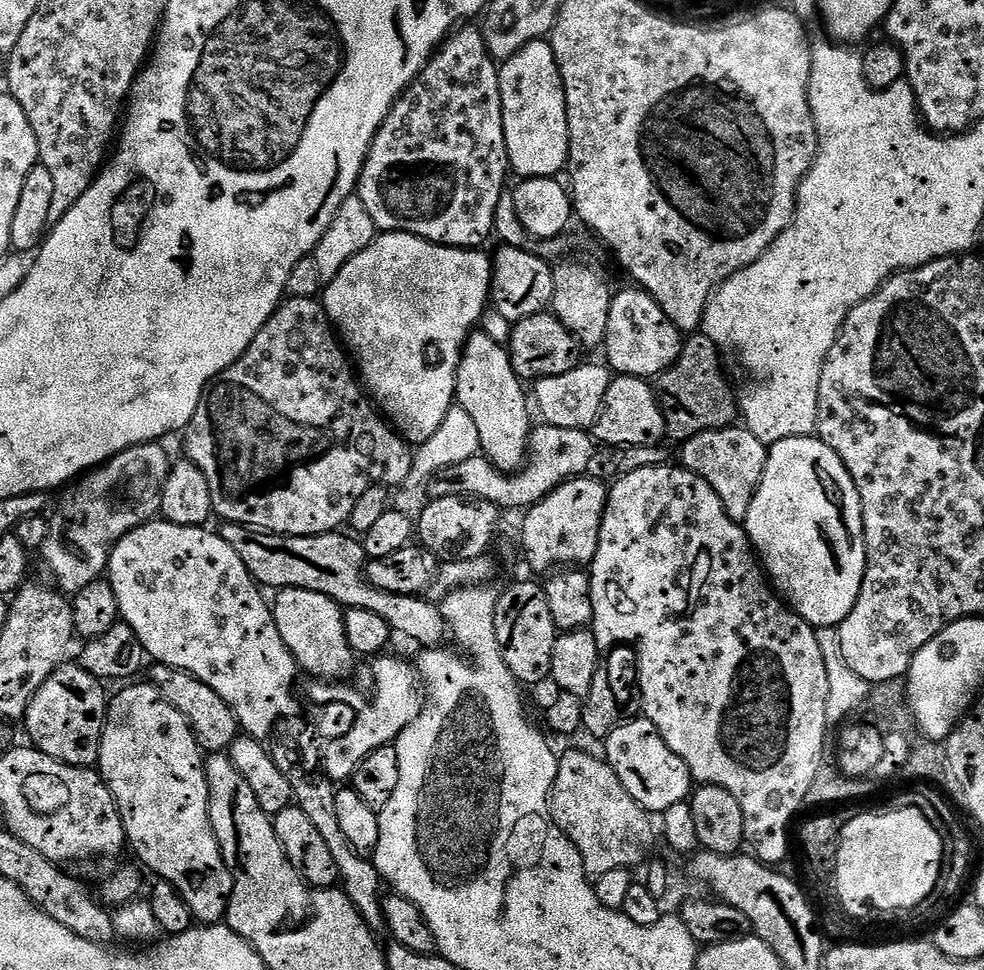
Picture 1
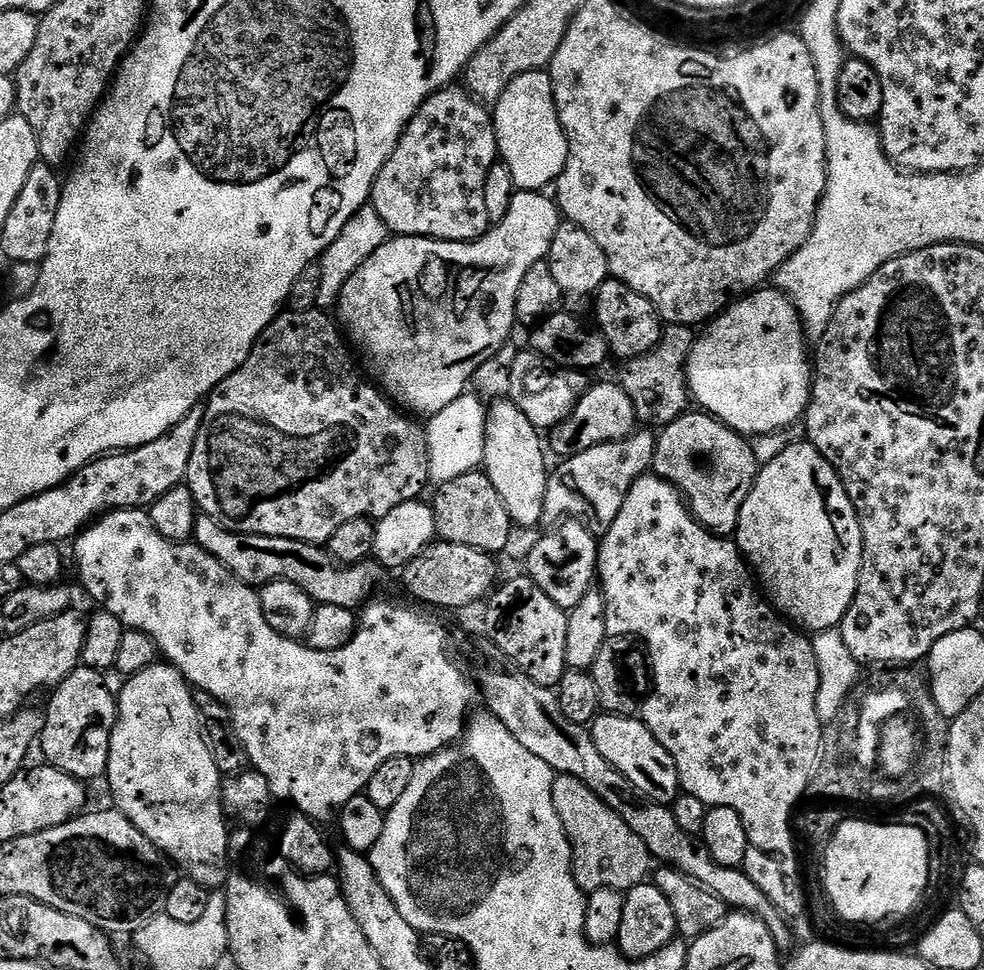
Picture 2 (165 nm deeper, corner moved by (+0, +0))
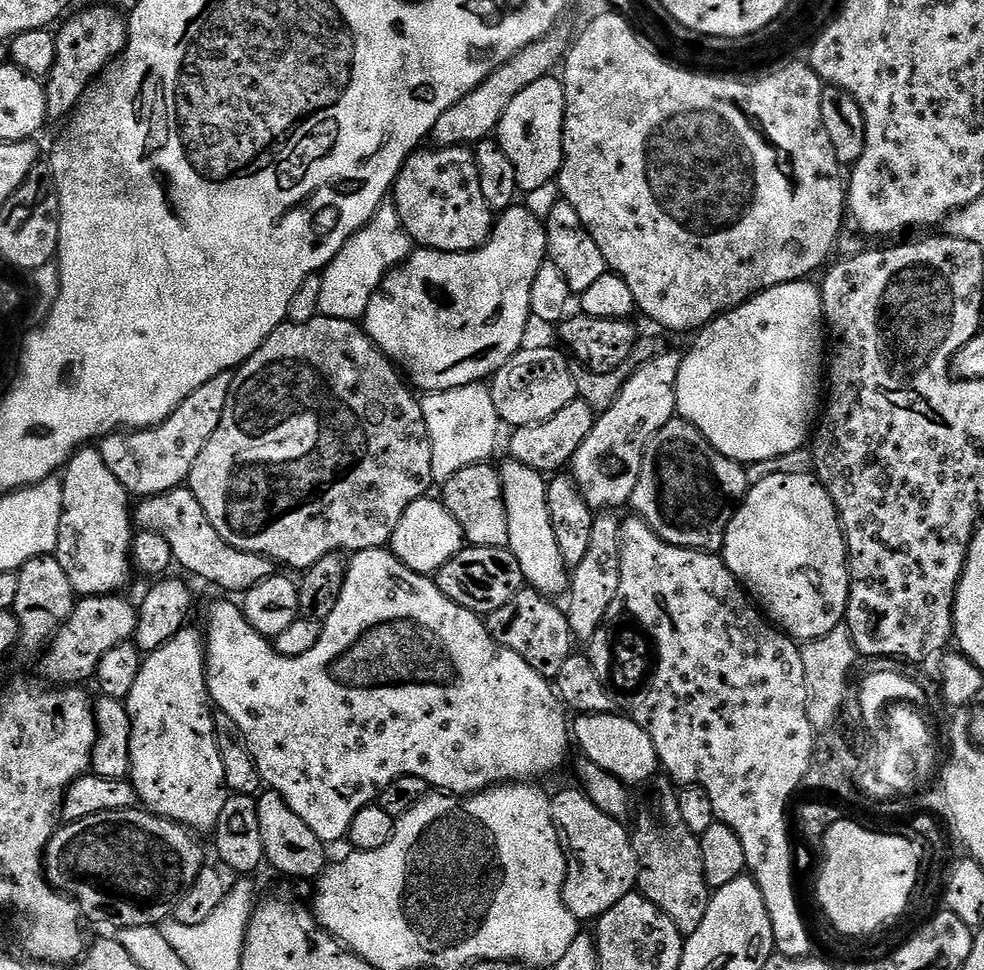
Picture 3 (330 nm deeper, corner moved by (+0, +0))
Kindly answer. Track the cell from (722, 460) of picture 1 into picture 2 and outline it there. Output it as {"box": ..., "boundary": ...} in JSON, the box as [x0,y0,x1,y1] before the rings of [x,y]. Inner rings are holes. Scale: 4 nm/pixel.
{"box":[651,410,758,538],"boundary":[[[689,410],[674,422],[659,429],[651,471],[679,490],[692,516],[703,528],[715,536],[728,538],[735,533],[742,514],[742,506],[756,484],[758,465],[751,443],[740,433],[727,428],[721,420],[715,420],[703,410]]]}

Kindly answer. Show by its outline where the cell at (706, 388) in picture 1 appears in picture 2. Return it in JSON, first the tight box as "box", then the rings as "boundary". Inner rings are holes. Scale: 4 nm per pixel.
{"box":[619,324,694,426],"boundary":[[[670,324],[661,331],[660,341],[644,356],[625,360],[619,365],[620,388],[634,402],[637,421],[648,426],[663,426],[674,422],[690,408],[690,393],[686,365],[688,353],[692,350],[694,332],[687,324]],[[656,424],[656,425],[652,425]]]}

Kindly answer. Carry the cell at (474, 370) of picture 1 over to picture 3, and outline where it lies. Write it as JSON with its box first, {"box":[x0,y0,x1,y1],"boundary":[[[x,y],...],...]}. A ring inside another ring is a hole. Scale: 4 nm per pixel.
{"box":[498,458,570,598],"boundary":[[[511,458],[505,461],[504,465],[499,465],[498,471],[506,502],[506,522],[510,526],[508,548],[522,568],[527,587],[534,588],[549,598],[563,597],[570,587],[570,572],[558,550],[558,538],[554,534],[550,518],[548,480],[545,473],[534,470],[522,462]]]}

